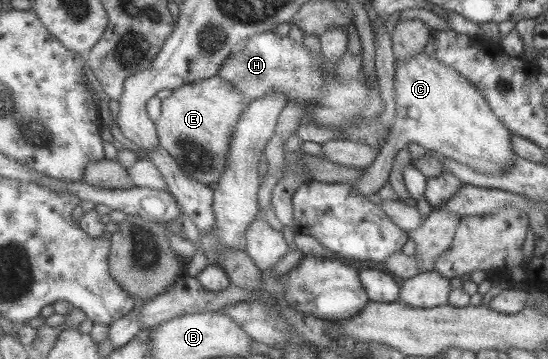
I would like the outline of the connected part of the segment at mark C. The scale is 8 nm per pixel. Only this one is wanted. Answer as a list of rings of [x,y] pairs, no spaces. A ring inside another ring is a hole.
[[[423,51],[407,61],[394,61],[395,118],[387,139],[379,148],[374,162],[363,169],[353,186],[355,194],[376,194],[389,176],[389,170],[400,148],[414,142],[427,153],[449,158],[481,174],[501,173],[517,158],[511,148],[511,132],[499,122],[478,90],[453,67],[445,65]]]

